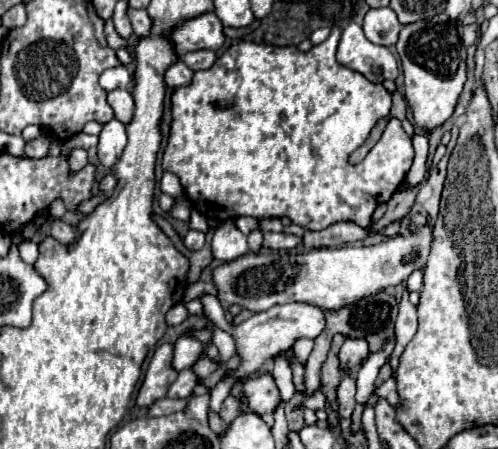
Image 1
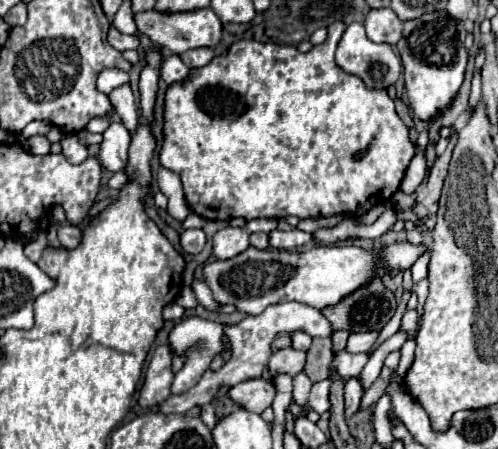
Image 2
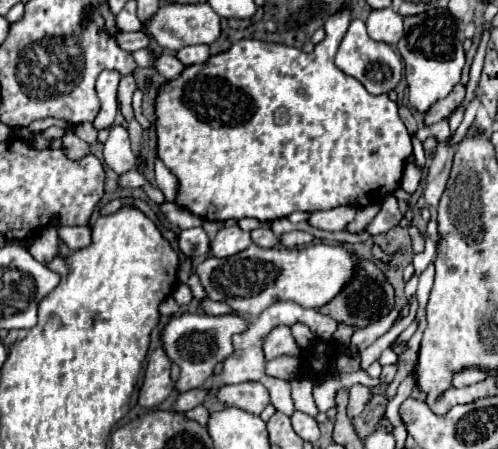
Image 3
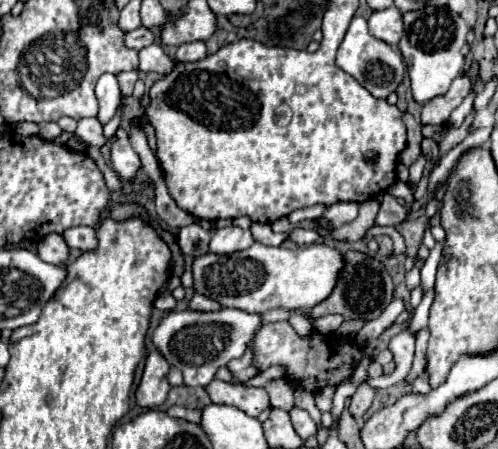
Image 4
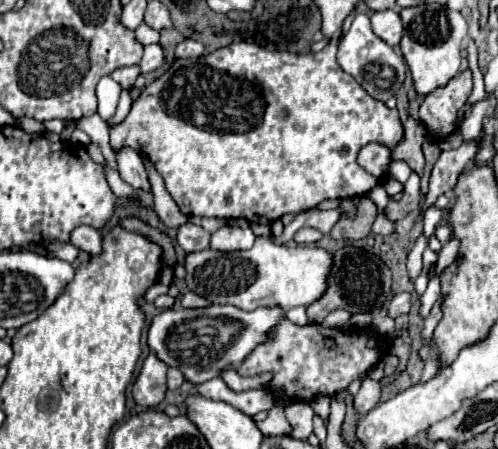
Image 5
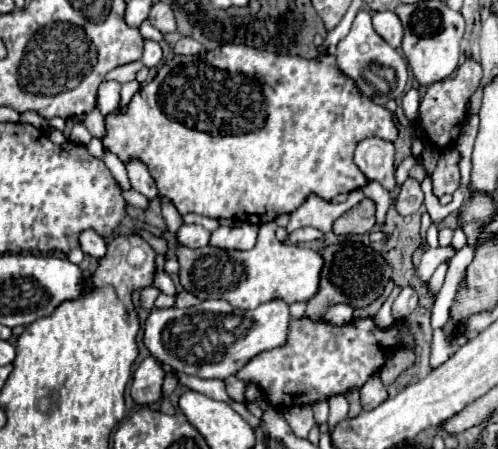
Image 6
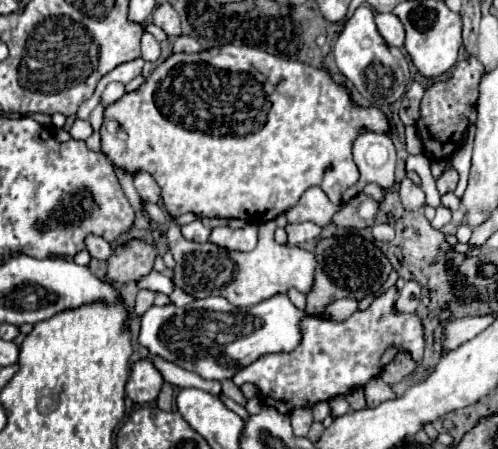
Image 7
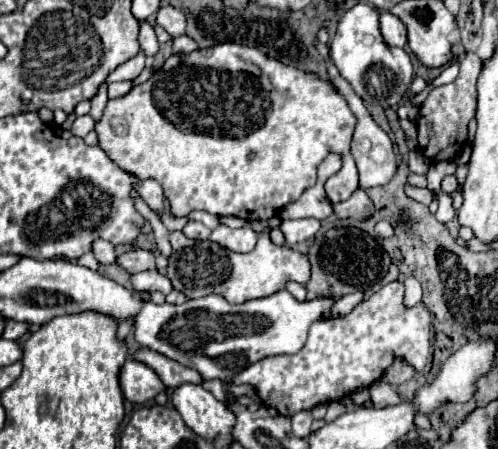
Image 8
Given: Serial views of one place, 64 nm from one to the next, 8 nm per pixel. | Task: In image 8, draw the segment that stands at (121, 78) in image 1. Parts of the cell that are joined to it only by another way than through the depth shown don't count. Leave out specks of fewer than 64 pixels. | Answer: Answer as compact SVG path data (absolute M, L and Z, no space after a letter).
M126 80L126 82L114 82L114 84L108 86L108 96L110 98L120 98L120 96L126 96L132 88L134 88L134 84L130 80Z

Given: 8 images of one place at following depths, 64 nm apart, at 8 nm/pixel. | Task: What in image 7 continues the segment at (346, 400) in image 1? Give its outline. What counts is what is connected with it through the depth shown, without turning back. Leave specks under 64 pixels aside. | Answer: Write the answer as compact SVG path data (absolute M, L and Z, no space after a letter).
M372 378L364 386L364 392L366 392L366 404L370 408L376 408L376 404L382 404L384 400L394 400L396 398L392 388L386 382L382 382L382 378Z

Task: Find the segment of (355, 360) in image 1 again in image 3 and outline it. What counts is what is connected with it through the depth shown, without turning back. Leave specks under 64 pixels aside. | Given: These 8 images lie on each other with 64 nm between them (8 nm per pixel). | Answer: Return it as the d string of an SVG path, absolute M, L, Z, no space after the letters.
M392 308L392 312L388 312L388 316L384 316L384 320L376 320L376 324L368 324L366 328L356 330L352 336L352 342L350 342L350 350L360 352L360 350L368 348L376 338L380 338L384 332L390 330L390 326L396 322L398 314L400 314L400 308Z

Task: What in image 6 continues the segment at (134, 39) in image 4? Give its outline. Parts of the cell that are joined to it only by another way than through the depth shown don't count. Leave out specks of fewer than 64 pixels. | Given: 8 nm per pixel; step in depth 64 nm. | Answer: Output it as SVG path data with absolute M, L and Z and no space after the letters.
M144 20L144 22L142 22L140 32L142 32L142 36L144 36L144 38L156 40L156 42L162 42L162 40L164 40L164 34L162 34L158 28L152 28L152 24L148 24L148 20Z

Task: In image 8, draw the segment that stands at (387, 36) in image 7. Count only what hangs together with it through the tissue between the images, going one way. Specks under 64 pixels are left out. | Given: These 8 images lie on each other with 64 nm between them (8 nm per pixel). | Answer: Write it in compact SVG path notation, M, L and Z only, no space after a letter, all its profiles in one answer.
M390 12L380 14L380 30L382 30L382 36L388 46L400 46L400 48L406 46L408 32L406 32L402 20L396 18L394 14L390 14Z

